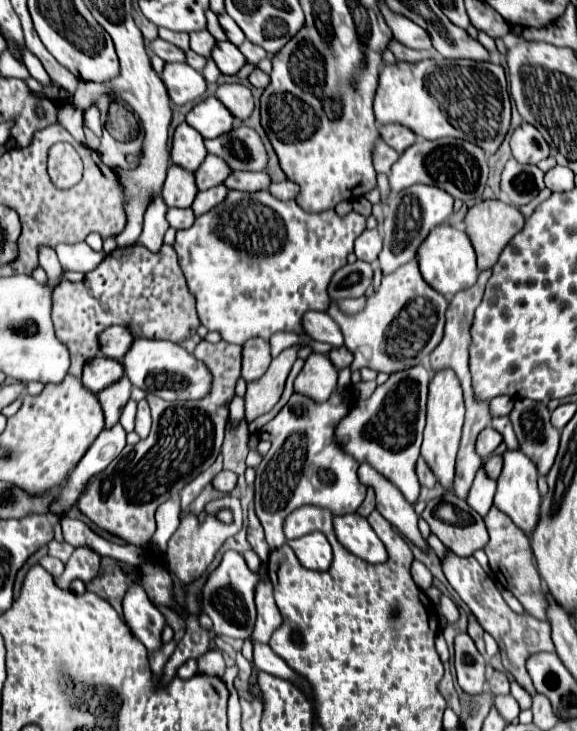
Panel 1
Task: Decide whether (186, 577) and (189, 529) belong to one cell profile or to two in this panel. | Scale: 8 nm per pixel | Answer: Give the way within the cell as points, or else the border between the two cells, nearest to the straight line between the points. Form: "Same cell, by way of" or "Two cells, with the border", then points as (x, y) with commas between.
Same cell, by way of (184, 574)

